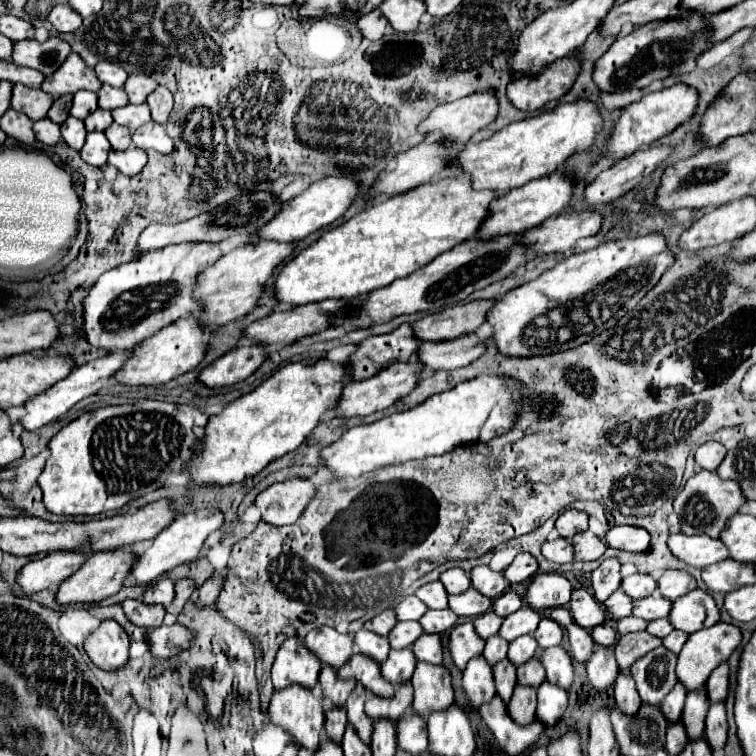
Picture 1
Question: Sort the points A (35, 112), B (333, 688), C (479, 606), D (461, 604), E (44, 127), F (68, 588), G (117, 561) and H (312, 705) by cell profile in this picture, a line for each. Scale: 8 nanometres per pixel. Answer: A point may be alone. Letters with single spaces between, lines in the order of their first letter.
A
B
C D
E
F G
H

